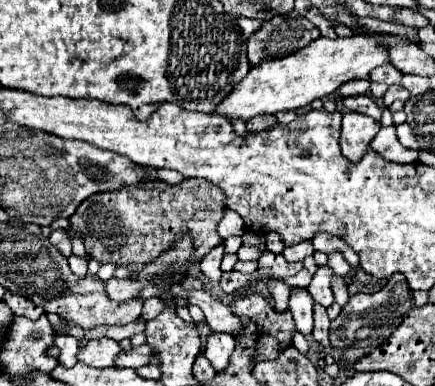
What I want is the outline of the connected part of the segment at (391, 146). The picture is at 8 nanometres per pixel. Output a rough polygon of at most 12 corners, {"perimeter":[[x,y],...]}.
{"perimeter":[[382,127],[370,147],[392,163],[416,163],[418,151],[400,145],[394,127]]}

